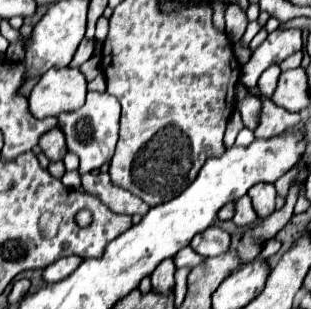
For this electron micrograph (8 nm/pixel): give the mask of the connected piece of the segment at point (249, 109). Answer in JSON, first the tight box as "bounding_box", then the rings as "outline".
{"bounding_box":[238,95,262,129],"outline":[[[252,95],[252,97],[246,97],[238,103],[238,111],[242,115],[242,121],[244,121],[244,127],[248,129],[256,129],[256,123],[260,123],[260,107],[262,107],[262,99]]]}

